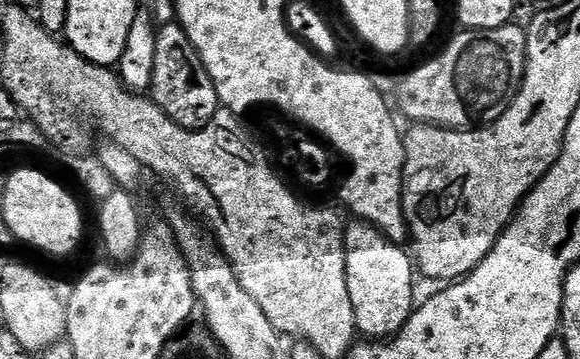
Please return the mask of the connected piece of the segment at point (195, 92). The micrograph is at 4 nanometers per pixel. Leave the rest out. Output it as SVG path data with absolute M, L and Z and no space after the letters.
M178 23L164 25L157 32L157 59L153 63L149 93L167 117L172 117L186 129L205 127L213 115L220 112L219 96L213 87L213 79L209 79L193 43L189 43L183 26Z

